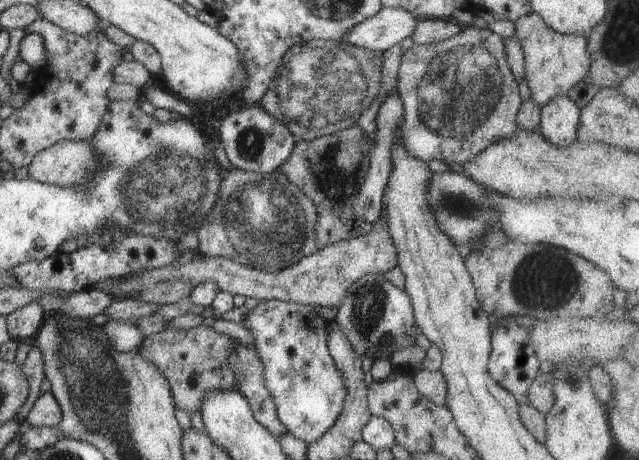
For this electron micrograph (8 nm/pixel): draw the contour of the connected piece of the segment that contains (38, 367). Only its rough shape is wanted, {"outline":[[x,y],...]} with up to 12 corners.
{"outline":[[32,349],[21,365],[29,382],[29,397],[16,418],[22,423],[40,396],[46,373],[42,350]]}

